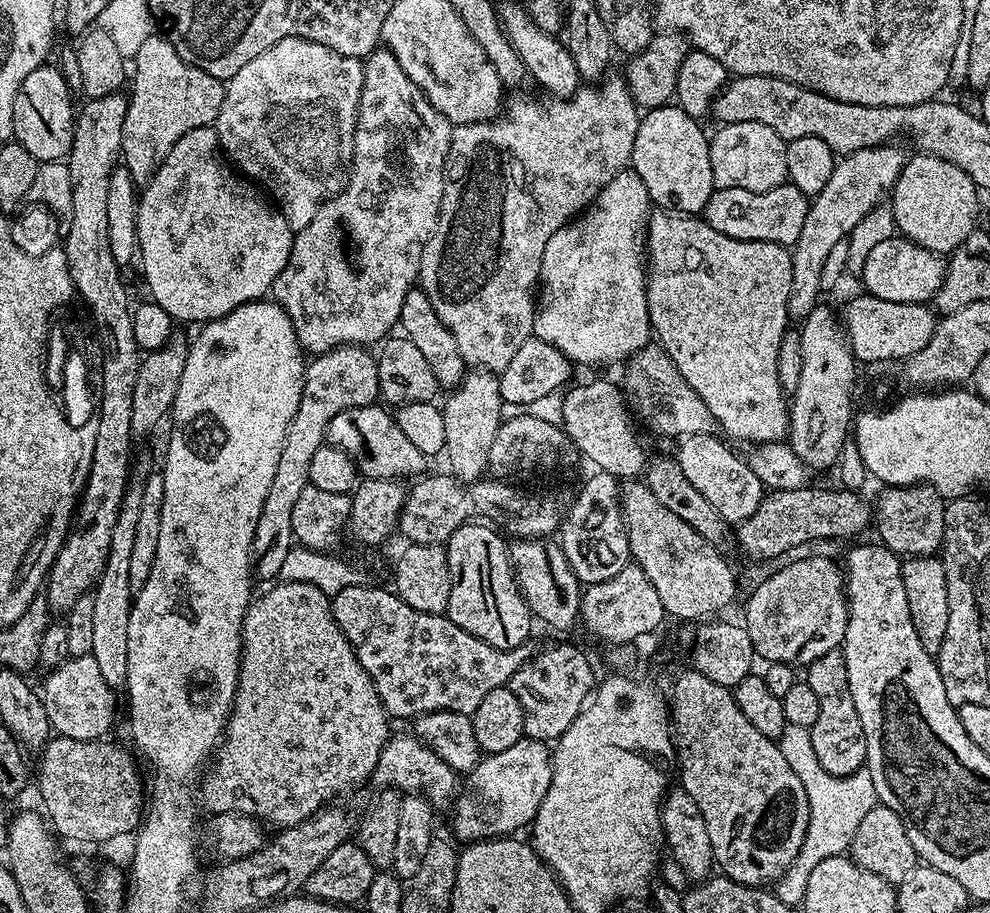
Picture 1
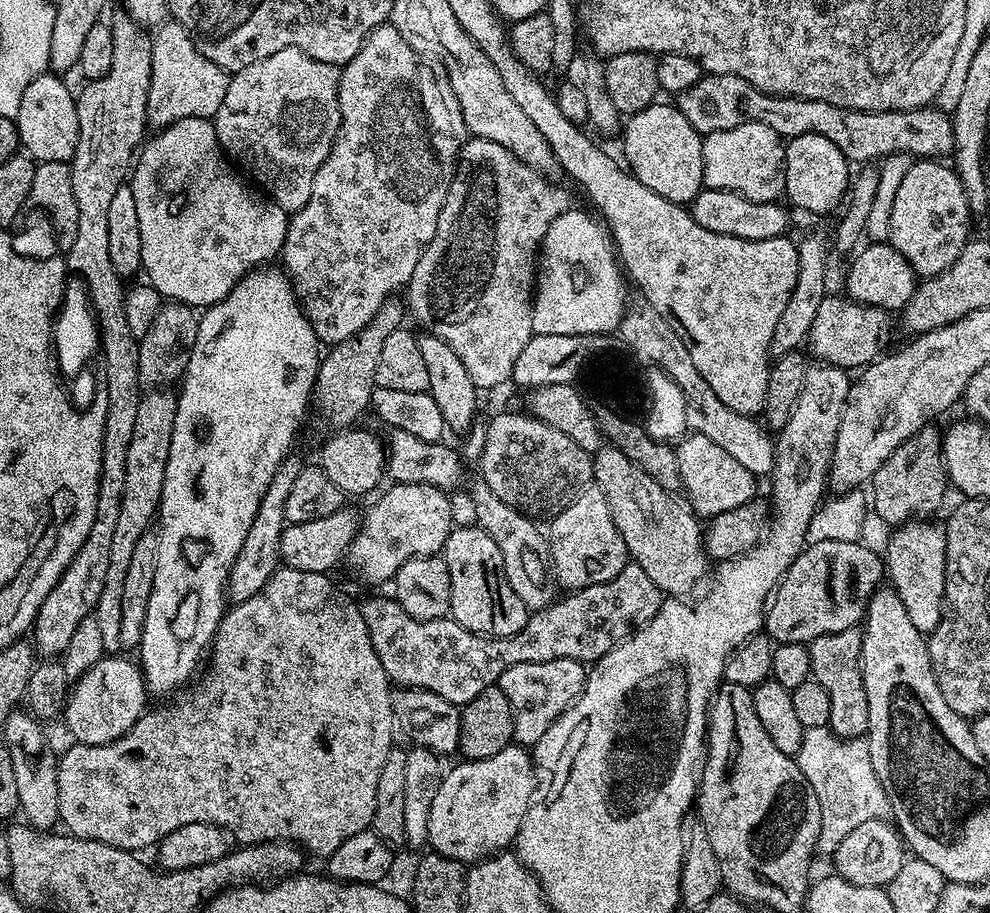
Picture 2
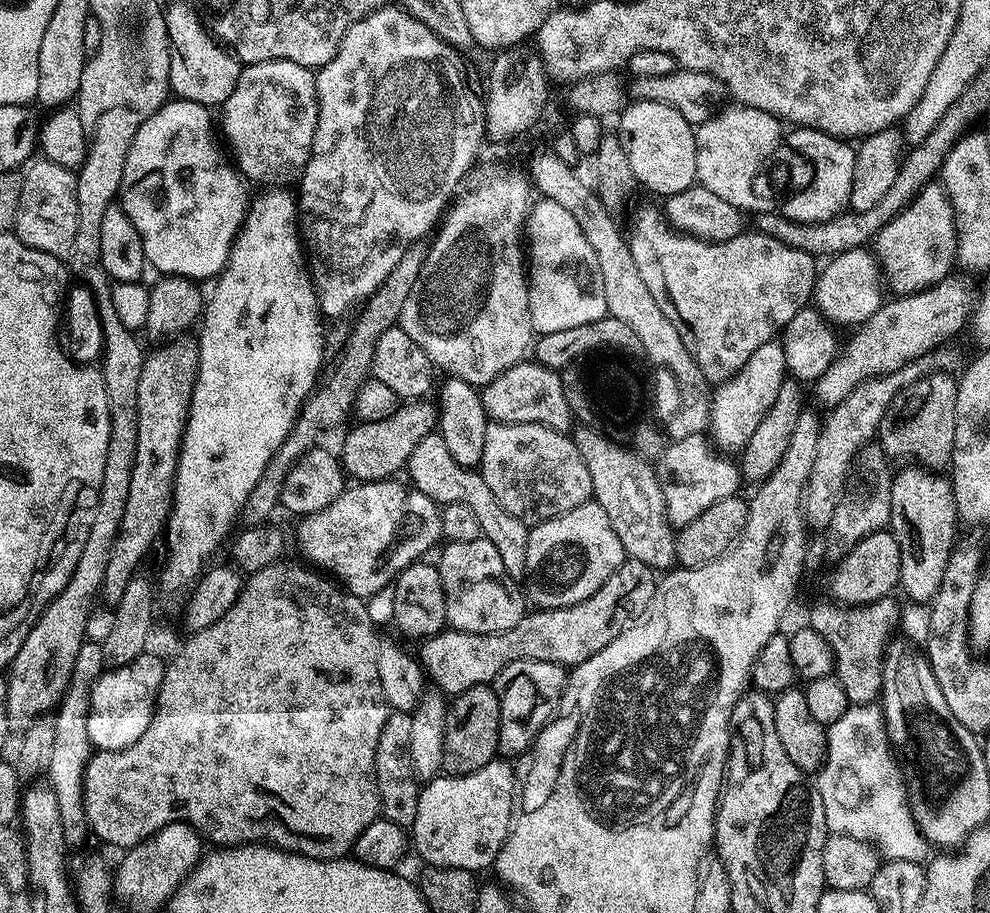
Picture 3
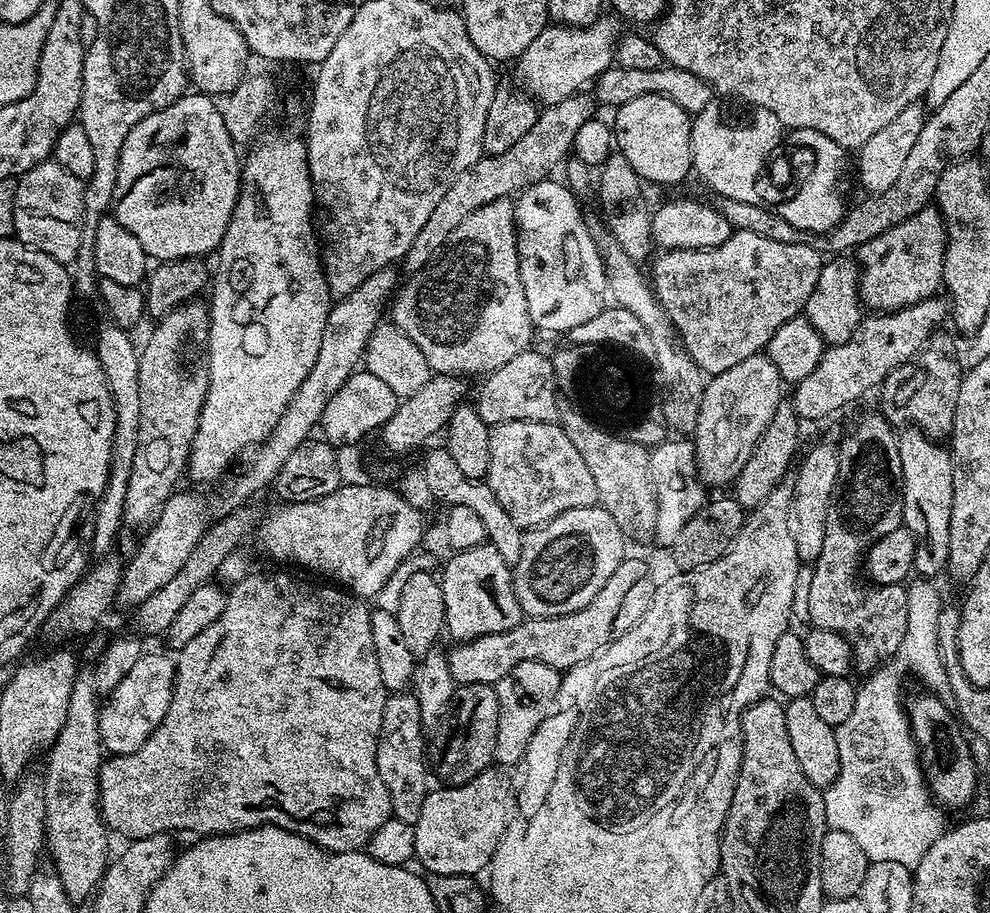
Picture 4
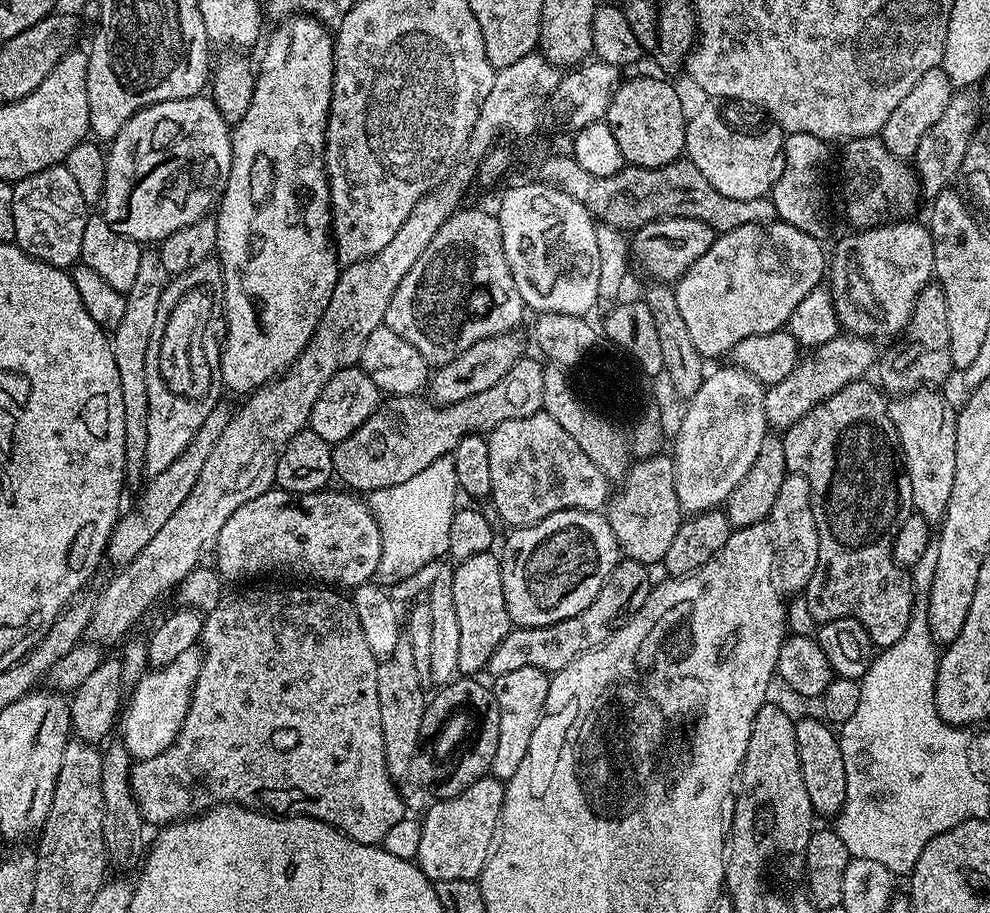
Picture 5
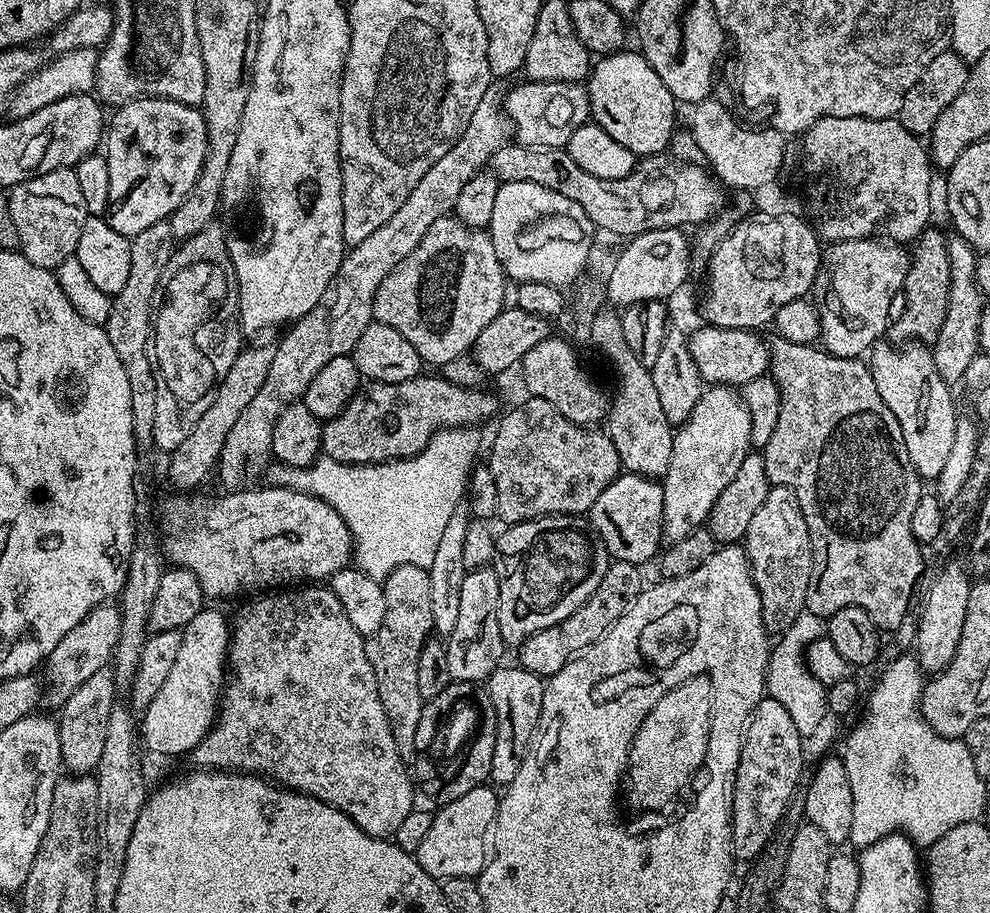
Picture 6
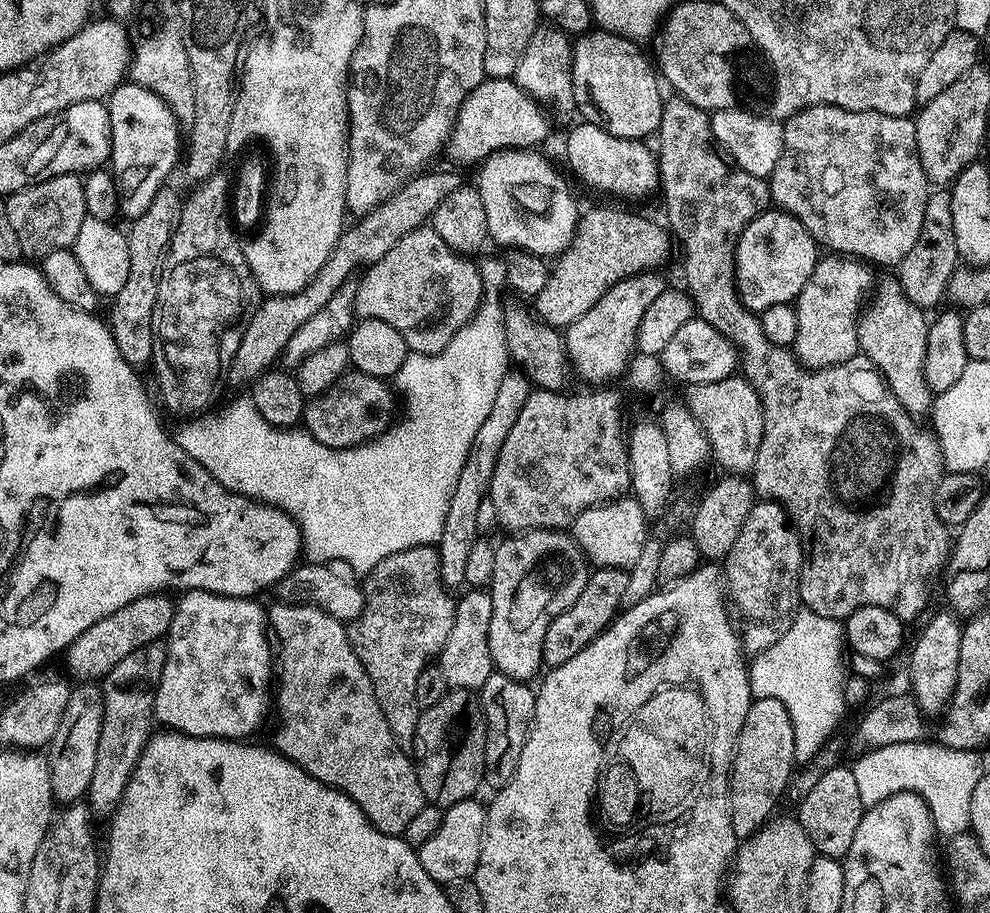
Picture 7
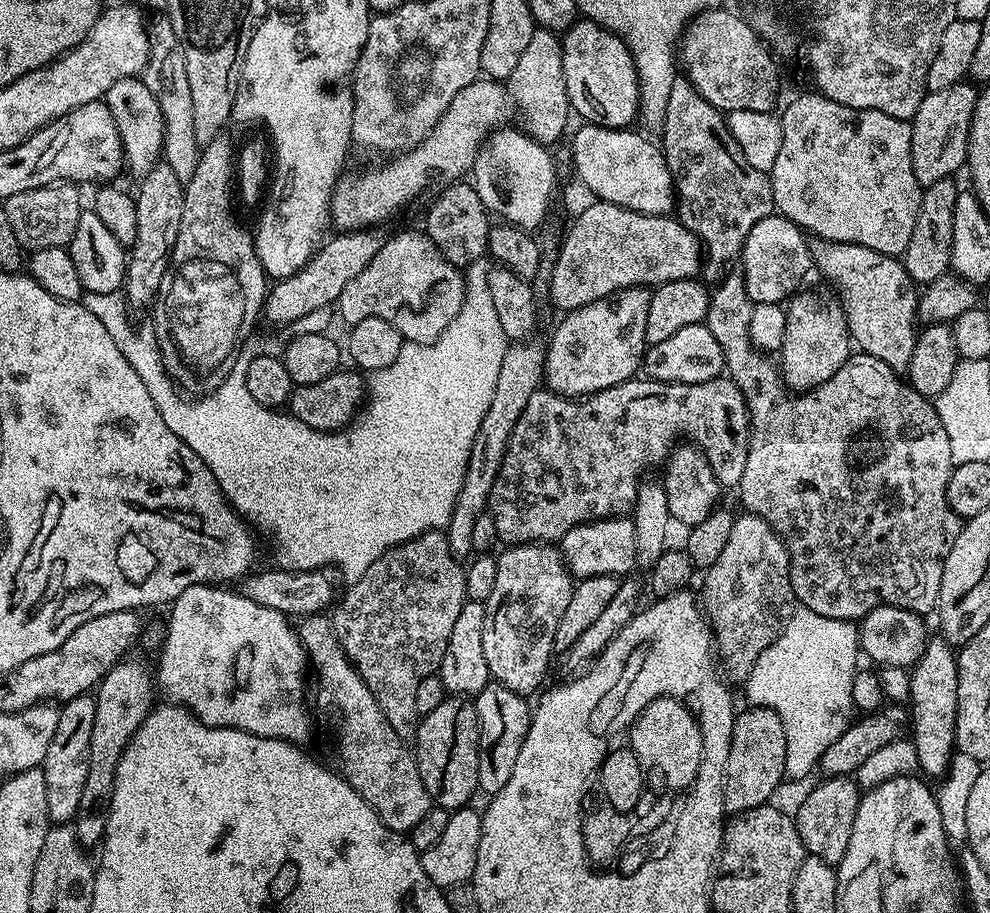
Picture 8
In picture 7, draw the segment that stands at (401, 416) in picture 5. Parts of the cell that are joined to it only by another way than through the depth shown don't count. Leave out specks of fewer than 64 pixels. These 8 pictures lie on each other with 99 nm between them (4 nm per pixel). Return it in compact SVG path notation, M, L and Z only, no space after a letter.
M349 370L338 378L338 382L321 396L313 396L304 405L303 427L322 446L331 448L356 448L359 444L366 444L369 440L375 440L377 436L393 427L392 415L396 412L397 393L390 387L389 381L379 376L362 374L355 370Z

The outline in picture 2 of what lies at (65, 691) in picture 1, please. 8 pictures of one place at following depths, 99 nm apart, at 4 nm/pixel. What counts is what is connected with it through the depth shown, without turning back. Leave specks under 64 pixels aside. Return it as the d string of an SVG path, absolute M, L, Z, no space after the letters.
M108 654L103 660L98 661L81 680L71 685L68 698L62 713L63 723L68 723L72 731L71 739L78 744L108 744L126 734L138 722L146 711L144 703L150 700L150 693L144 685L144 673L139 663L123 660L123 655Z

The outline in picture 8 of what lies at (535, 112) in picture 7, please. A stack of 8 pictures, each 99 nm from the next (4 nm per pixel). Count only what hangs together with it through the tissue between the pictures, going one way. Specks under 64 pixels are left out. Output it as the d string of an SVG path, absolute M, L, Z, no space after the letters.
M478 78L470 86L458 90L458 94L454 94L454 102L450 102L444 116L421 144L403 154L396 154L385 159L388 161L381 168L372 168L369 172L358 173L357 176L341 175L340 179L336 181L336 189L332 192L331 223L335 227L337 224L339 227L337 229L341 233L375 229L380 226L376 224L384 224L387 220L394 219L407 204L414 203L427 188L432 188L435 184L444 186L449 182L456 182L467 177L471 173L472 163L478 150L484 144L485 138L507 121L504 119L508 116L508 108L510 112L510 101L503 83Z

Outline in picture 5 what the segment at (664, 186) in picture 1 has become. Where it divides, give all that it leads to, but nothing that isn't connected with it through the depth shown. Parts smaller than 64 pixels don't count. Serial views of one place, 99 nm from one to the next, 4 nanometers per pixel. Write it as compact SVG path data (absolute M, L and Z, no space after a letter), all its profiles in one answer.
M636 76L617 84L608 106L606 122L618 141L625 161L638 168L657 168L685 155L686 111L676 88L656 76Z

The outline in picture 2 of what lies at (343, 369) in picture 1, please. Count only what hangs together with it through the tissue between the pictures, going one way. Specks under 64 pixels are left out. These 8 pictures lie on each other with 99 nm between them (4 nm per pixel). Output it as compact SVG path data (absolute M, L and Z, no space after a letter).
M296 454L284 457L278 466L274 478L270 478L270 486L266 486L266 494L262 494L262 502L258 506L258 514L254 514L254 522L250 526L250 534L246 534L246 542L242 542L242 550L238 550L238 558L234 558L234 566L228 572L226 596L232 604L246 602L246 598L254 598L266 582L281 567L280 539L286 527L286 498L290 498L290 490L298 479L302 461Z

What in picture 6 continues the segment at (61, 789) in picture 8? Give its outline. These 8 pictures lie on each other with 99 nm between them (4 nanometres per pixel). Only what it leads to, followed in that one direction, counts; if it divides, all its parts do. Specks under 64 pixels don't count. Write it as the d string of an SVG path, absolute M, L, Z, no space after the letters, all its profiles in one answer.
M111 667L97 670L90 674L74 694L70 694L64 707L59 709L60 755L63 767L72 774L95 773L98 762L102 758L102 746L106 743L106 722L110 722L110 710L118 702L116 679Z

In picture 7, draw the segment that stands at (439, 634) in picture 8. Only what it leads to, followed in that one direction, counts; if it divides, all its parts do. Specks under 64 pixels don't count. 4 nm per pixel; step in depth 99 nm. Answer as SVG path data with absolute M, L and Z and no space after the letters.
M431 544L390 554L363 577L362 583L364 612L350 628L354 654L358 654L374 686L374 694L378 698L378 706L382 706L382 714L390 726L390 734L394 734L400 748L408 750L413 747L416 739L416 723L422 711L418 706L418 698L414 698L414 686L418 683L418 674L422 674L429 661L439 657L446 638L450 638L456 600L448 598L449 593L440 580L440 553Z

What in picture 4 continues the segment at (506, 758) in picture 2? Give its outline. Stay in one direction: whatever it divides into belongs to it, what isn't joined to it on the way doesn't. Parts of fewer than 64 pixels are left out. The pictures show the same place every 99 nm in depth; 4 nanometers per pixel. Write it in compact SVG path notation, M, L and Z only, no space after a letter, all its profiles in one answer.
M489 770L478 774L473 780L468 780L464 784L454 784L451 786L440 786L437 790L429 791L428 797L422 802L422 814L418 814L418 822L414 826L416 833L414 834L414 850L416 851L415 859L420 860L419 867L428 874L466 874L467 876L476 876L483 873L487 869L488 865L492 862L492 855L498 850L498 842L502 838L504 828L508 824L508 818L510 815L510 788L508 792L508 784L502 777L496 773L496 770Z

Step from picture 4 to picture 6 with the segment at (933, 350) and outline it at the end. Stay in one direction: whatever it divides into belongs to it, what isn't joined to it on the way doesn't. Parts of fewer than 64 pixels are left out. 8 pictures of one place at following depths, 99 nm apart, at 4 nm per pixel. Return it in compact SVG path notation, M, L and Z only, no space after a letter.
M935 226L925 228L919 240L915 241L910 252L910 265L908 274L904 279L902 289L902 304L904 309L899 309L894 323L890 328L890 336L896 342L934 342L942 330L942 324L946 322L946 306L950 306L950 254L948 253L947 235L943 236Z

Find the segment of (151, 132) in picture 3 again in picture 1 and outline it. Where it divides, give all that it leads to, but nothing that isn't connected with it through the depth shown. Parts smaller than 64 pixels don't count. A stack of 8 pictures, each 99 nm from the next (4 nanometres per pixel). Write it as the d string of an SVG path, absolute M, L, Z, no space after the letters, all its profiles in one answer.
M215 127L182 134L162 166L143 185L138 199L138 264L144 267L151 303L162 306L173 321L189 320L200 326L252 300L265 299L290 258L294 229L255 183L234 171L221 149Z

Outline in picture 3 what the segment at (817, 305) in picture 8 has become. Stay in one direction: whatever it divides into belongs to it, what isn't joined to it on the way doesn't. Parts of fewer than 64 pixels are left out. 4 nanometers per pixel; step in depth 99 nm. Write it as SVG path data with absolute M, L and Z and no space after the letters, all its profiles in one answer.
M929 182L925 184L908 207L903 208L886 226L882 226L880 233L874 237L874 251L877 260L880 261L887 285L891 288L891 291L893 288L893 293L909 296L915 292L932 288L938 282L945 280L953 271L957 259L954 210L943 183Z

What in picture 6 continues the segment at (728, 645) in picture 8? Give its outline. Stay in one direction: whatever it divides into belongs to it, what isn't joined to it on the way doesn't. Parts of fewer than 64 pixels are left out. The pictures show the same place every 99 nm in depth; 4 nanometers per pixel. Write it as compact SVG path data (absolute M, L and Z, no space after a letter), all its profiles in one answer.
M786 486L769 487L766 502L754 514L750 521L750 530L746 530L742 547L748 553L748 566L762 598L762 618L769 633L782 634L796 621L798 614L805 611L806 590L810 586L810 570L812 569L812 543L810 530L806 526L806 518L802 514L802 506L798 506L798 498L794 490Z

